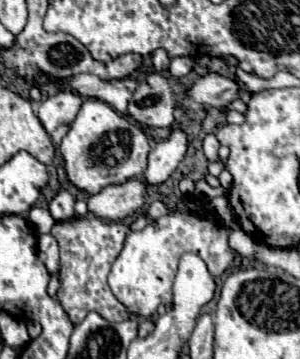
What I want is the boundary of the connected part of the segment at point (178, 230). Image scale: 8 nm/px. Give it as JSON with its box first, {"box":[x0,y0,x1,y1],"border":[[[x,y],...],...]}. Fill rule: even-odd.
{"box":[109,194,235,318],"border":[[[169,194],[165,196],[163,200],[167,204],[169,214],[157,218],[155,222],[151,222],[149,226],[145,226],[143,230],[139,232],[131,232],[127,234],[125,238],[125,246],[121,250],[121,254],[117,256],[117,260],[113,262],[113,268],[109,272],[109,286],[115,294],[115,298],[133,314],[133,316],[139,316],[139,318],[151,318],[157,308],[163,304],[167,308],[171,308],[171,294],[173,294],[173,282],[175,282],[175,270],[177,270],[177,264],[179,264],[179,258],[185,254],[185,252],[193,252],[197,254],[205,264],[207,264],[207,270],[211,272],[211,276],[219,278],[221,274],[225,274],[227,268],[233,266],[235,262],[235,250],[231,250],[229,246],[229,228],[223,226],[219,220],[215,220],[211,216],[211,212],[203,210],[203,212],[181,212],[177,210],[179,206],[179,196],[175,194]]]}

